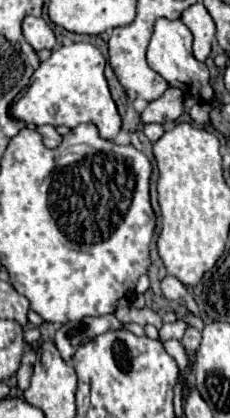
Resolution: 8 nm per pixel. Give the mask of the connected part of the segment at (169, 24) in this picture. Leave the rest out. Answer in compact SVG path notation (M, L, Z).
M160 18L154 24L154 34L148 44L148 66L158 72L168 84L186 86L184 92L198 92L202 100L212 100L214 90L210 86L210 72L204 62L198 62L192 54L192 32L182 24L182 20L164 20Z

